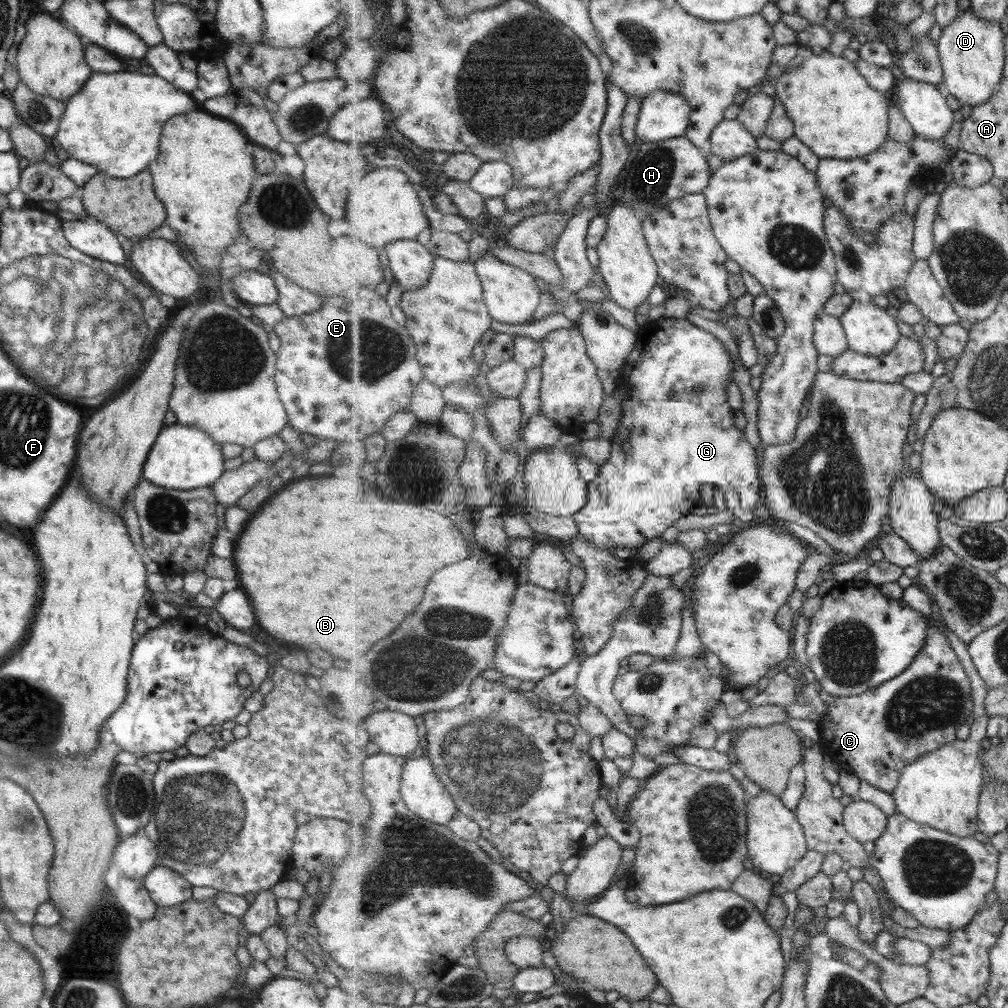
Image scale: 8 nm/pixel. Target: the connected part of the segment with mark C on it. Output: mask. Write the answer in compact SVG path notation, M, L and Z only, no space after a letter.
M932 619L926 645L900 677L892 678L891 681L863 694L834 697L834 703L832 697L825 703L825 716L819 722L819 736L828 757L835 760L841 770L855 773L859 778L889 793L893 793L900 784L904 765L957 740L957 729L965 724L965 720L969 715L973 715L976 708L972 695L972 680L947 635L932 624Z

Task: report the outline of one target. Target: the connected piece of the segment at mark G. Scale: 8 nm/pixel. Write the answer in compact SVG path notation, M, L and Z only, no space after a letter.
M686 318L648 320L638 336L636 348L617 379L618 385L631 387L633 394L623 404L625 416L611 439L609 461L599 468L597 477L588 482L588 504L572 516L580 534L605 550L618 546L634 551L675 526L679 519L700 511L697 504L705 484L717 486L722 491L726 506L735 518L756 523L756 508L763 499L763 482L755 448L749 444L745 431L737 428L733 408L727 402L727 383L730 378L734 379L733 362L727 348L717 336Z

